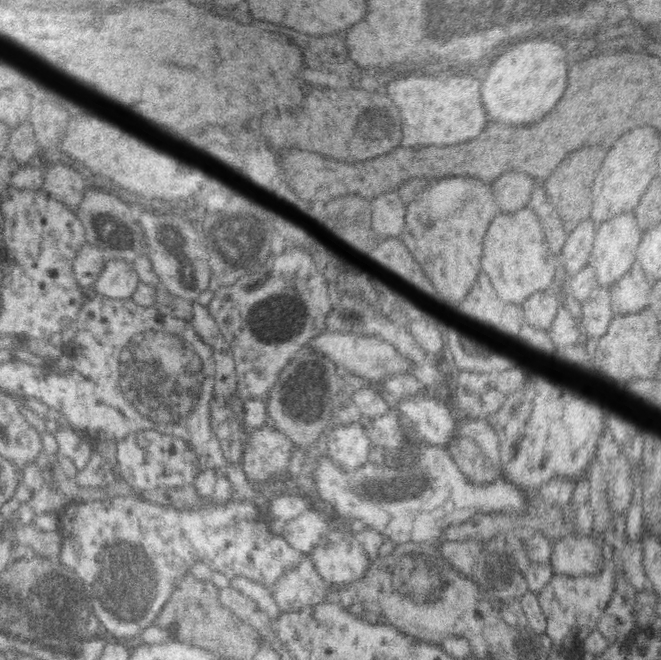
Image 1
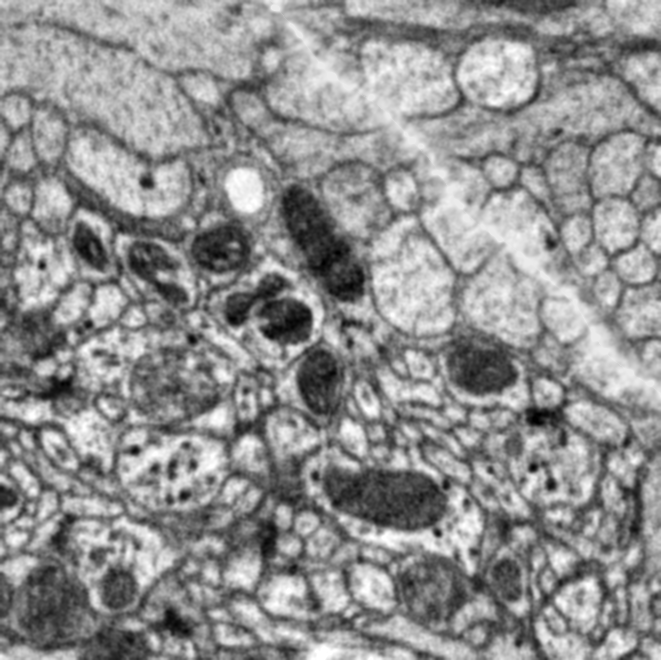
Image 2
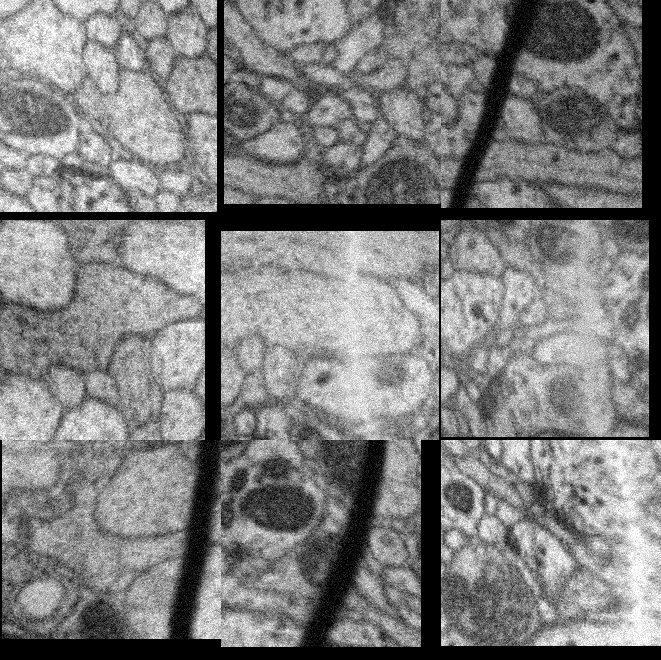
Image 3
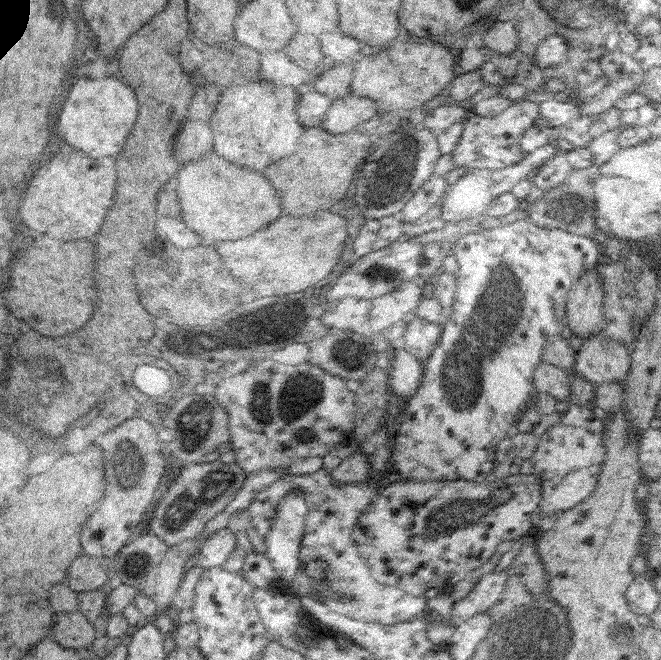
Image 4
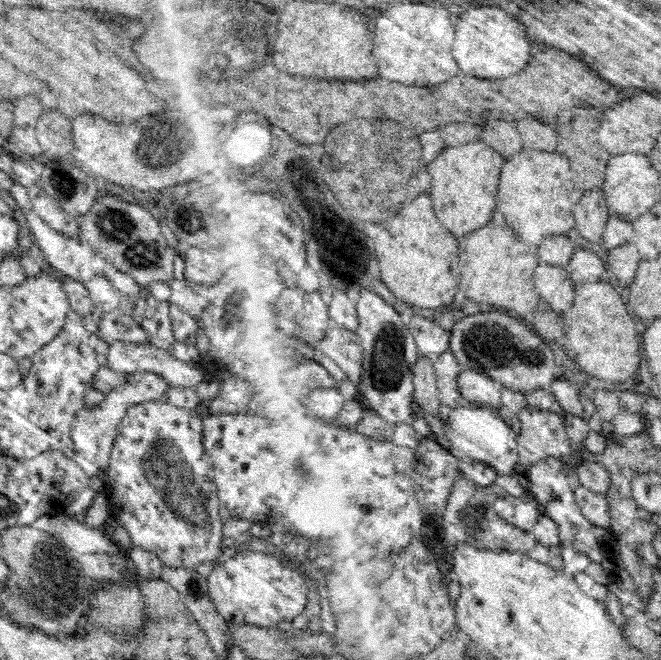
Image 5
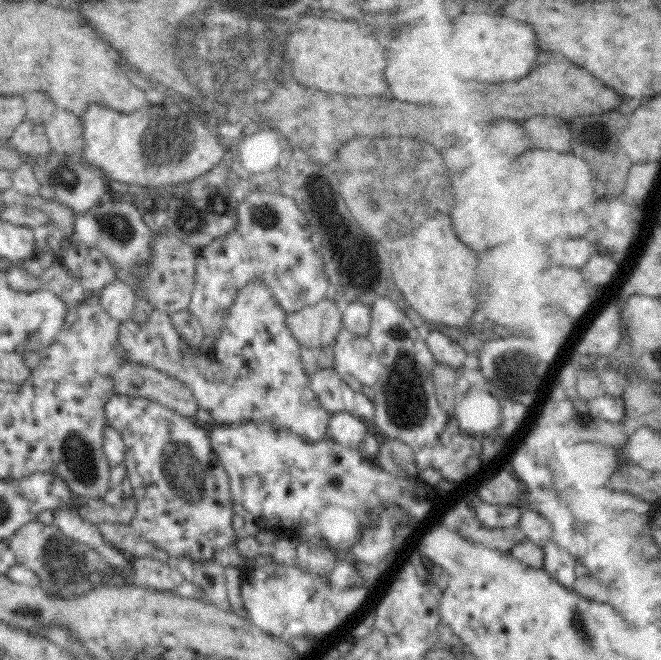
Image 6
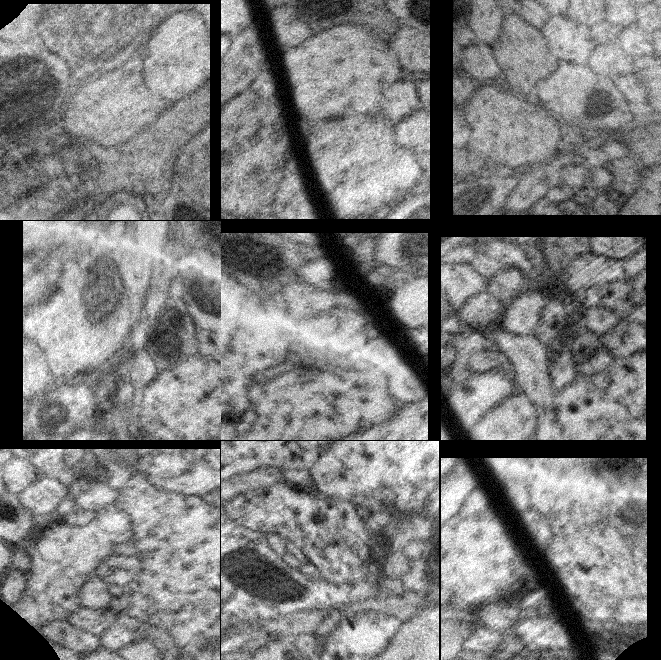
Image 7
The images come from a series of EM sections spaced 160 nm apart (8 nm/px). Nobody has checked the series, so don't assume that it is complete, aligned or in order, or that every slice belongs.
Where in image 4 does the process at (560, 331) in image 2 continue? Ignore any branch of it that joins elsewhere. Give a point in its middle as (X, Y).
(345, 113)

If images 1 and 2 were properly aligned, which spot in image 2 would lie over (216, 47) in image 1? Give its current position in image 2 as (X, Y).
(220, 21)

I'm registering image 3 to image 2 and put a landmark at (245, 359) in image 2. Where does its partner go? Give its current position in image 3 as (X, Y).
(228, 556)

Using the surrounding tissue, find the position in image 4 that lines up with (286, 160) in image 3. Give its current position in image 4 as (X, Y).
(652, 185)

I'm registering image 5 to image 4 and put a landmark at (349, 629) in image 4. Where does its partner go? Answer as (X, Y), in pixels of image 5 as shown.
(54, 429)

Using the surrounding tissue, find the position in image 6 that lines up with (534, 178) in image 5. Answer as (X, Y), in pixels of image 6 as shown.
(547, 187)

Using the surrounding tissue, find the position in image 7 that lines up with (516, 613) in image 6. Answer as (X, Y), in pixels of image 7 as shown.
(639, 413)

